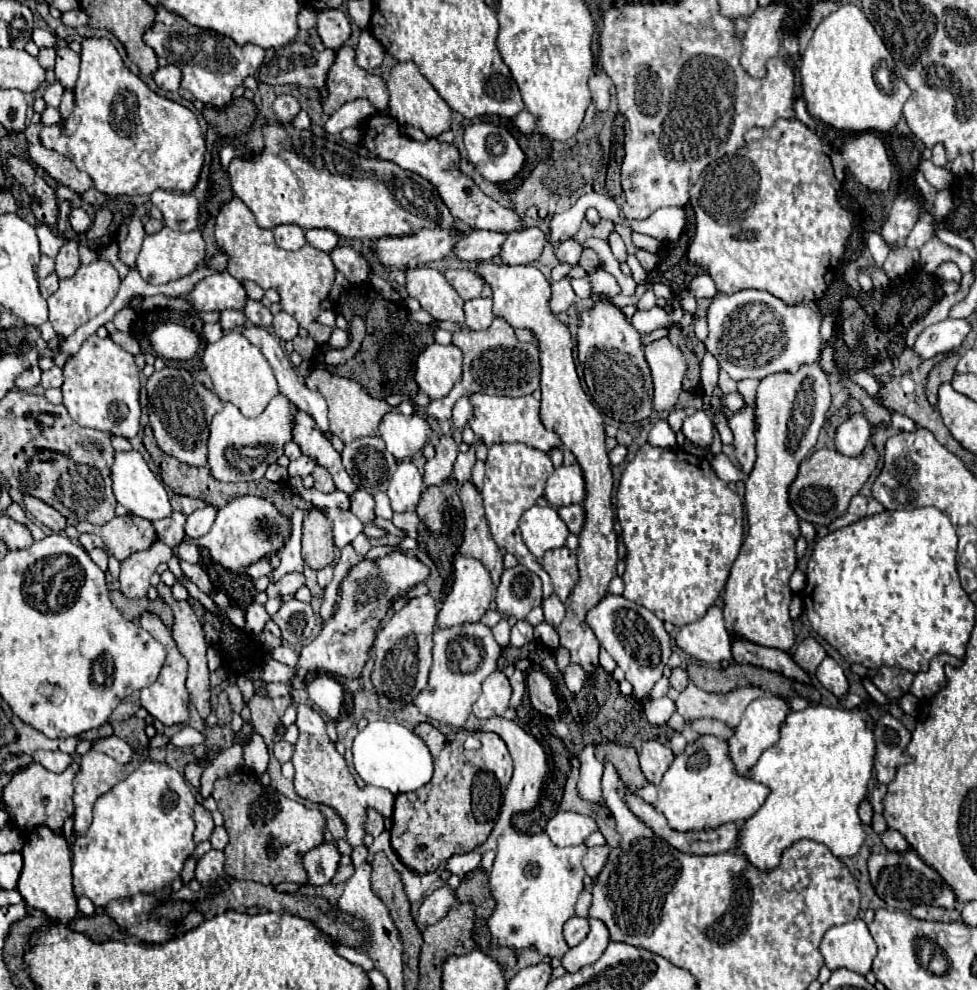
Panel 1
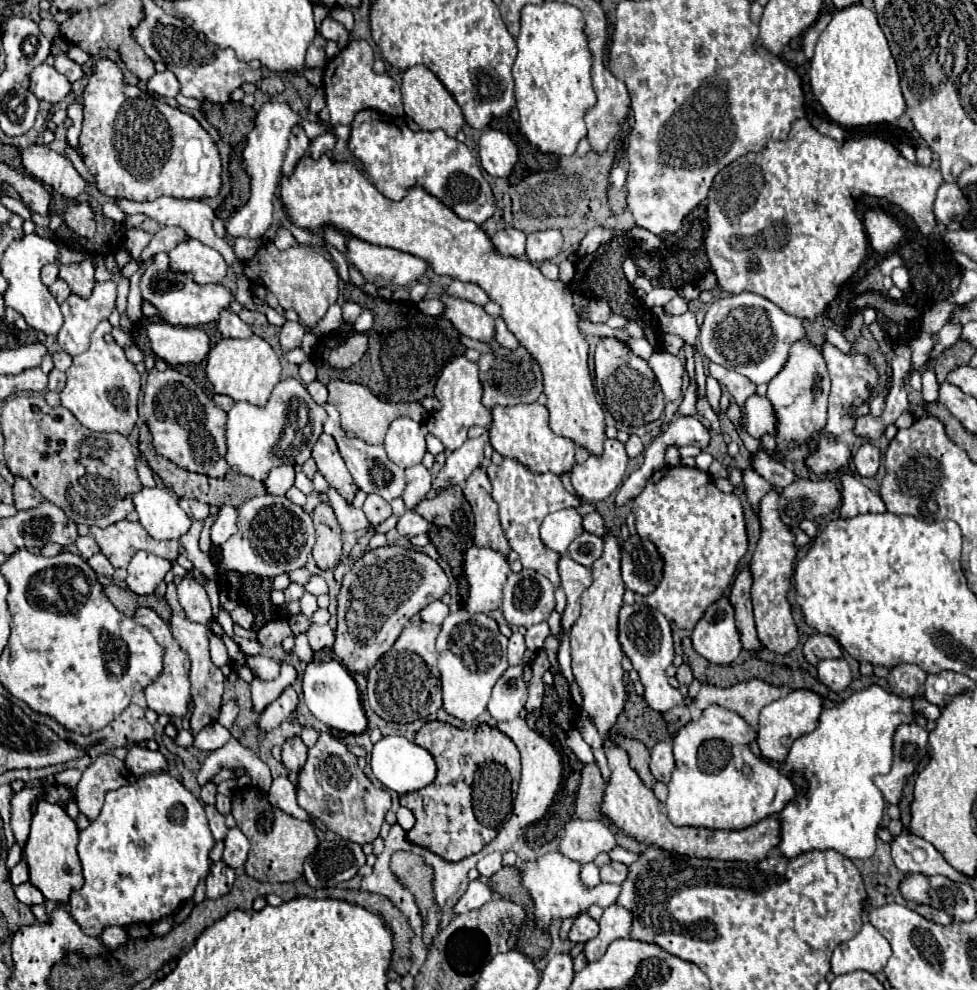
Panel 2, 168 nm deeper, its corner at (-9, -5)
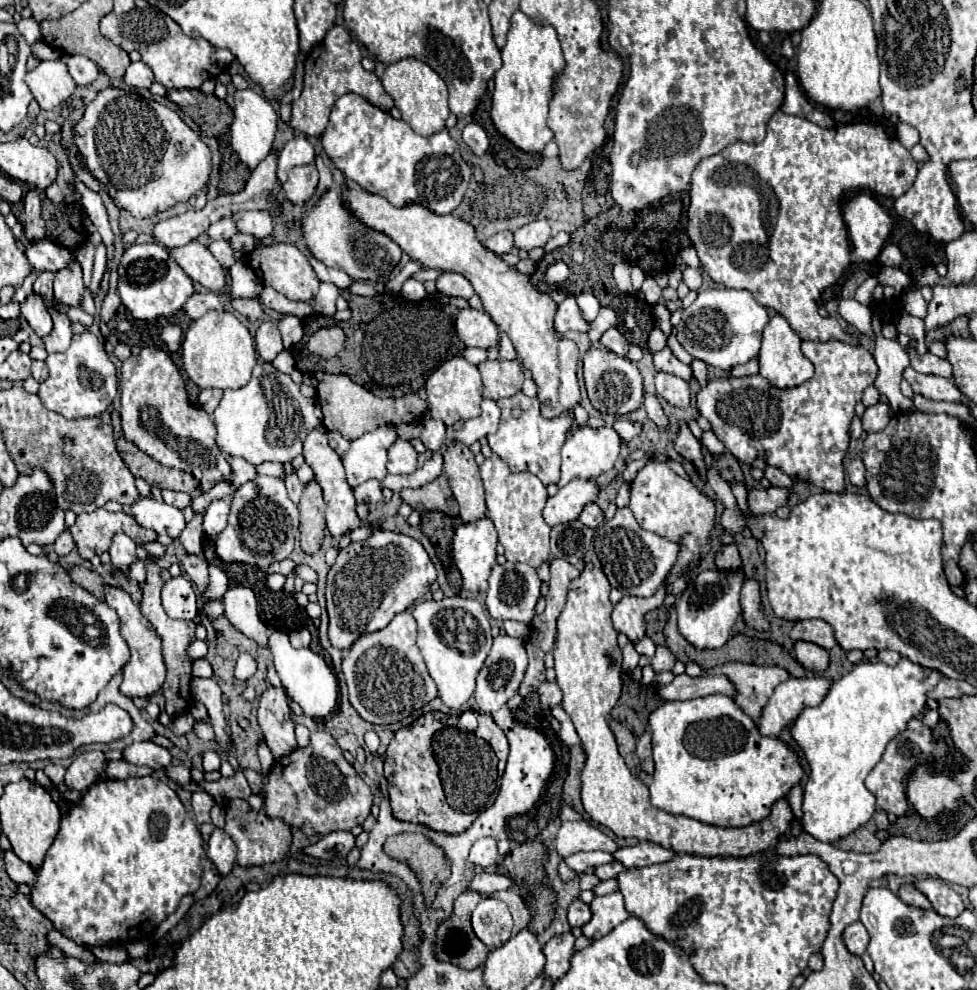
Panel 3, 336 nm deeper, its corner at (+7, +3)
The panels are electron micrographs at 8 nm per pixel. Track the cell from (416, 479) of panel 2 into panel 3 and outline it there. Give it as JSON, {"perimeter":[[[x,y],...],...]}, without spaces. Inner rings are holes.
{"perimeter":[[[396,440],[388,450],[388,472],[390,474],[412,474],[416,470],[416,450],[406,440]]]}

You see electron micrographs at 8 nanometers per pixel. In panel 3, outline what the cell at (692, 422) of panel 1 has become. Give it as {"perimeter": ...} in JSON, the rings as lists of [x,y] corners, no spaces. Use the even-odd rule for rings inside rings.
{"perimeter":[[[646,394],[644,406],[646,406],[648,418],[650,418],[650,420],[654,420],[654,422],[656,422],[656,426],[660,426],[660,428],[666,428],[666,426],[670,424],[670,420],[668,420],[668,416],[664,414],[664,410],[662,410],[662,406],[660,406],[660,402],[658,402],[658,398],[656,398],[656,396],[650,396],[650,394]]]}

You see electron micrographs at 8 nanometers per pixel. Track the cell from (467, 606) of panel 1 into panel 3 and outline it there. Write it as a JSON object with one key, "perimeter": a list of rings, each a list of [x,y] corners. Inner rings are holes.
{"perimeter":[[[488,518],[456,528],[452,558],[462,574],[464,590],[474,594],[488,590],[488,576],[496,564],[496,544],[496,530]]]}

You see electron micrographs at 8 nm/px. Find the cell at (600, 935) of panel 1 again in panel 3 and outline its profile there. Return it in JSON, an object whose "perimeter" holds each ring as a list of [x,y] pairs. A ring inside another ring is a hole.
{"perimeter":[[[612,892],[606,896],[594,898],[590,904],[590,910],[592,910],[592,918],[588,924],[582,926],[582,934],[588,940],[600,940],[614,926],[630,918],[630,914],[624,908],[624,898],[620,896],[620,892]]]}

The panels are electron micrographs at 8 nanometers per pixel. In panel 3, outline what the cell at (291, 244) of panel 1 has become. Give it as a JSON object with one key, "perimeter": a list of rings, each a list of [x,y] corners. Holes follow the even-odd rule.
{"perimeter":[[[236,212],[234,220],[244,234],[252,234],[256,240],[262,240],[272,234],[272,216],[268,212]]]}

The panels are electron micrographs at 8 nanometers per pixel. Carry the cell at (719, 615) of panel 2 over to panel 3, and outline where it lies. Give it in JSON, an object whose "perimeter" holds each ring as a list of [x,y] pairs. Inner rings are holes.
{"perimeter":[[[704,570],[692,576],[684,594],[676,600],[678,612],[678,630],[680,634],[698,650],[716,650],[722,648],[728,638],[730,630],[740,616],[740,586],[744,574],[742,572],[718,572],[718,570]]]}

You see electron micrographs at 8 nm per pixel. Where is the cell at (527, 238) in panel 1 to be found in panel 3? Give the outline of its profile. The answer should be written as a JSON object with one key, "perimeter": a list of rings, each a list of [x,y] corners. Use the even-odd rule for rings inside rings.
{"perimeter":[[[536,220],[514,232],[514,246],[518,250],[532,250],[538,246],[544,246],[550,240],[550,236],[552,234],[550,234],[548,220]]]}

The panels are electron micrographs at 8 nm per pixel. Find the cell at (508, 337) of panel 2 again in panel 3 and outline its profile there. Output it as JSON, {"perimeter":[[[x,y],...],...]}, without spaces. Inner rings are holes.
{"perimeter":[[[500,332],[500,338],[498,338],[498,352],[500,352],[500,358],[502,360],[512,360],[516,358],[516,350],[508,338],[506,332]]]}

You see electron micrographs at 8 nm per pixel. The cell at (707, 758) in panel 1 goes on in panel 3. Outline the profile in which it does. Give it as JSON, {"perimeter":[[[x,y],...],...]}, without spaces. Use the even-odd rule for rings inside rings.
{"perimeter":[[[710,694],[684,702],[664,702],[650,714],[648,726],[652,732],[656,764],[650,782],[650,802],[668,814],[688,816],[722,828],[748,826],[764,820],[764,816],[768,816],[768,808],[776,800],[784,798],[804,774],[796,754],[780,738],[760,736],[754,720],[740,712],[734,700],[724,694]]]}

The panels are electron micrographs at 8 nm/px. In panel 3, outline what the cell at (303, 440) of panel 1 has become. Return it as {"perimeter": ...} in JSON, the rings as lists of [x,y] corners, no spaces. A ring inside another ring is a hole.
{"perimeter":[[[324,426],[314,428],[306,436],[306,440],[304,440],[304,460],[314,470],[316,482],[320,484],[320,488],[324,492],[324,500],[326,500],[326,526],[328,526],[330,534],[332,536],[342,536],[342,534],[348,534],[350,530],[354,530],[358,526],[368,526],[354,512],[356,500],[354,500],[352,488],[346,482],[344,466],[342,466],[340,456],[336,456],[336,452],[332,452],[332,448],[328,446],[328,430]]]}

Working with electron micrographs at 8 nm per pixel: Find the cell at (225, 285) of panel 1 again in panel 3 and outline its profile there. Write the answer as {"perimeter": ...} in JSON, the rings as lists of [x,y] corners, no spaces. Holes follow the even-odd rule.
{"perimeter":[[[132,244],[126,248],[118,264],[118,290],[122,304],[136,320],[170,318],[184,310],[188,298],[196,292],[186,272],[168,256],[168,250],[160,244]]]}

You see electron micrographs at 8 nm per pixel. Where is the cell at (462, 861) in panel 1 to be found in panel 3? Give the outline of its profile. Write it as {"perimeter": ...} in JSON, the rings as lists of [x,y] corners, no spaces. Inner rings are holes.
{"perimeter":[[[480,838],[478,842],[474,842],[474,846],[470,848],[470,856],[468,862],[476,864],[476,866],[492,866],[500,860],[498,852],[496,852],[496,840],[494,838]]]}

